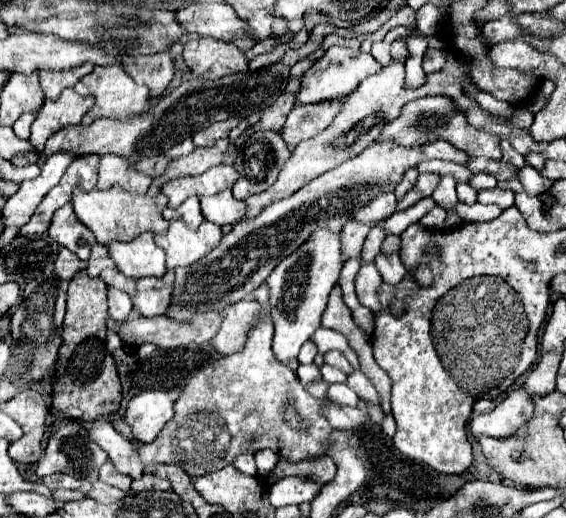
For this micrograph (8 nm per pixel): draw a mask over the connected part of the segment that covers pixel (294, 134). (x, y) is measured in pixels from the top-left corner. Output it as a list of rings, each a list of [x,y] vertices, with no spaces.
[[[336,97],[330,101],[296,105],[282,127],[282,139],[294,149],[300,141],[312,139],[314,135],[322,133],[340,113],[344,101],[346,97]]]

